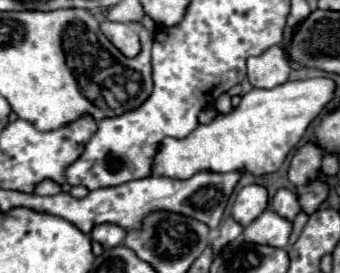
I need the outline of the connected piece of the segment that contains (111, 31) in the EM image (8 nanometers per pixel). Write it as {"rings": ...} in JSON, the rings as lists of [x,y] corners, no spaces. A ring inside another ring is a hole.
{"rings":[[[104,20],[100,24],[102,34],[128,58],[136,56],[140,52],[140,38],[134,32],[134,26],[130,24],[120,24],[120,22],[108,22]]]}

